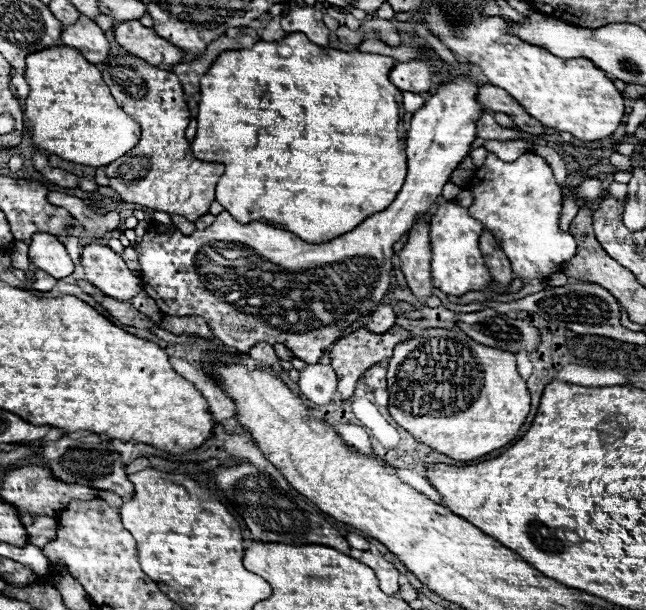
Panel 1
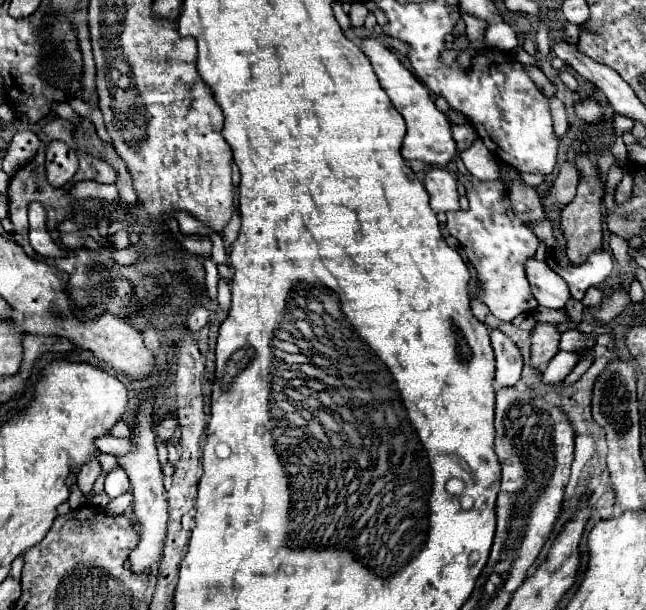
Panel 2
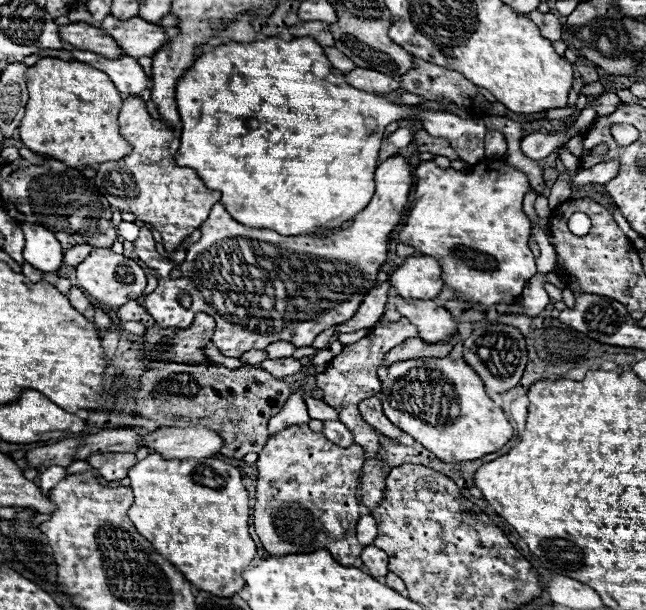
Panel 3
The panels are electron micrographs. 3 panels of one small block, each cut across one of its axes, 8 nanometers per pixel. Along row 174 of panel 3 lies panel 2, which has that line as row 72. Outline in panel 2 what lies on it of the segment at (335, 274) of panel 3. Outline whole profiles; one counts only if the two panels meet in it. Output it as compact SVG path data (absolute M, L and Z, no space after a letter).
M364 38L360 44L360 50L372 62L374 72L376 72L384 92L388 94L390 102L406 120L408 130L406 130L406 136L402 142L402 158L404 160L422 160L430 166L446 166L448 162L452 162L452 158L458 154L458 150L456 150L456 142L452 138L450 122L448 122L446 114L442 114L436 108L428 88L408 68L404 68L402 62L380 40Z

